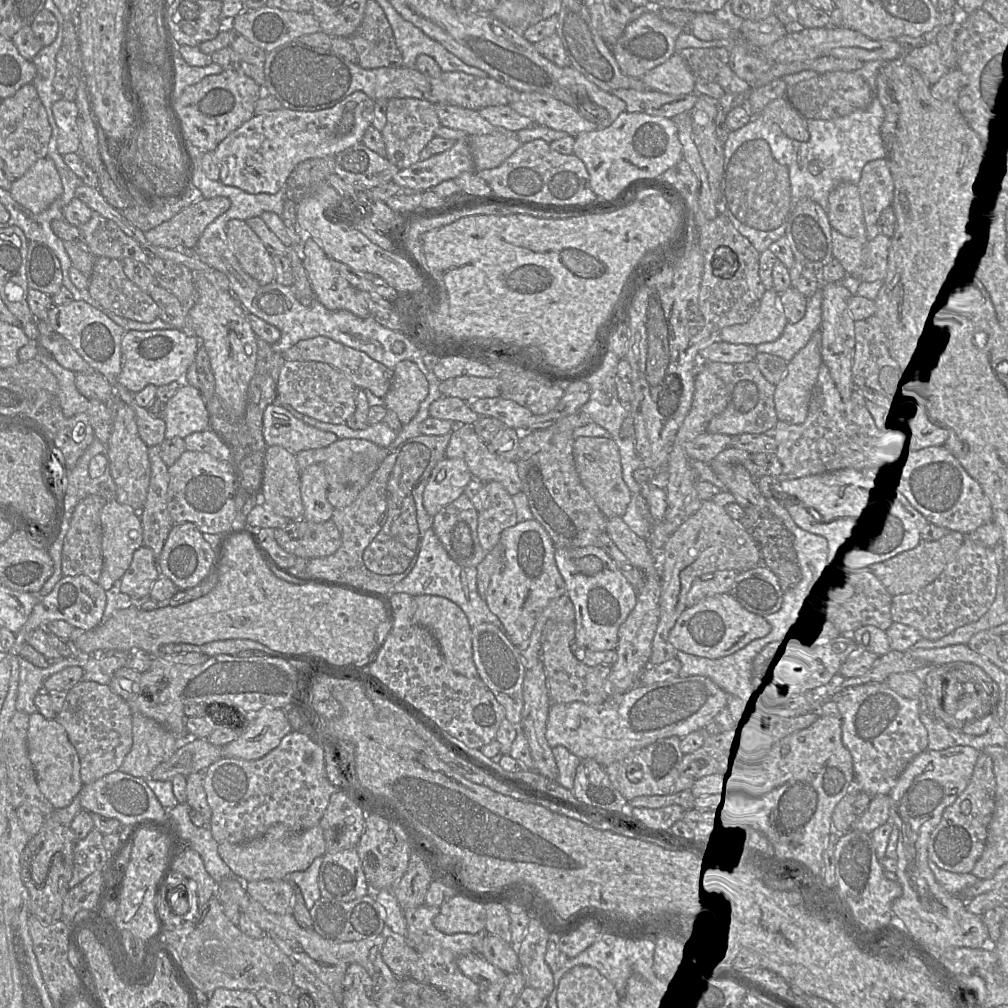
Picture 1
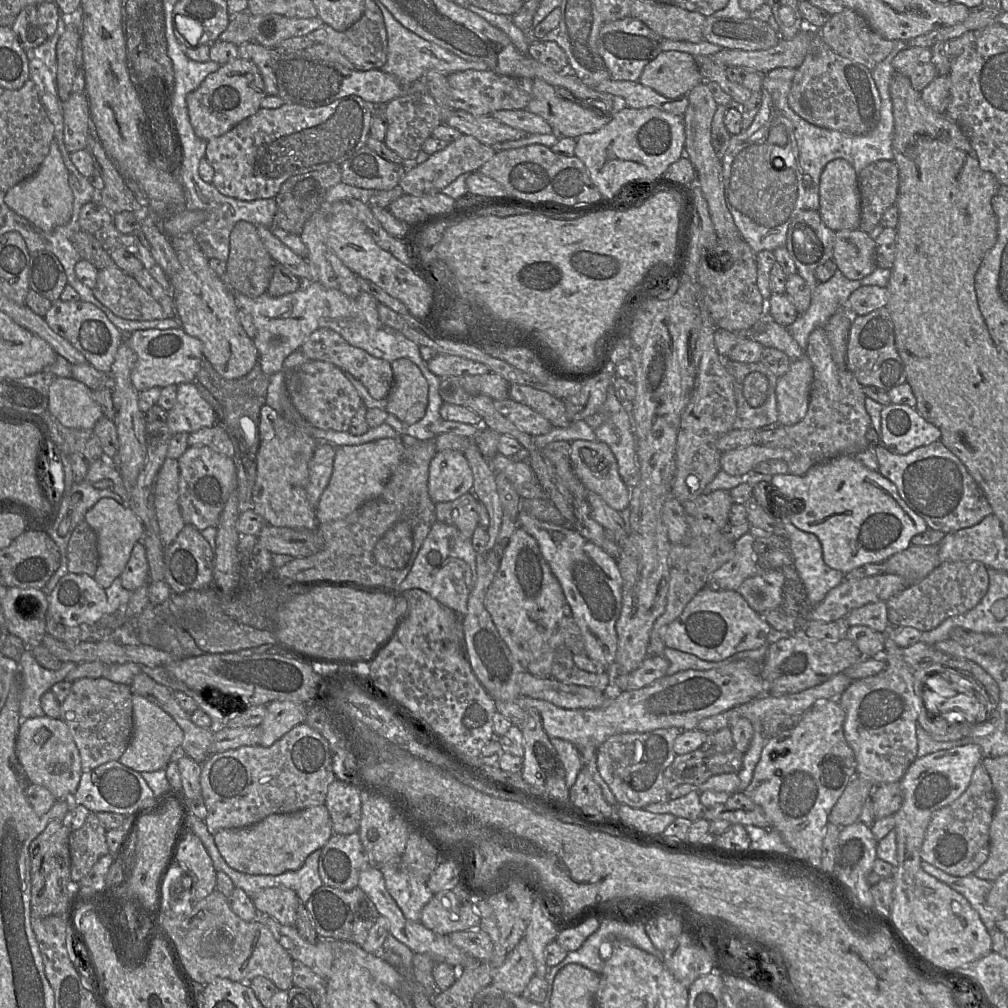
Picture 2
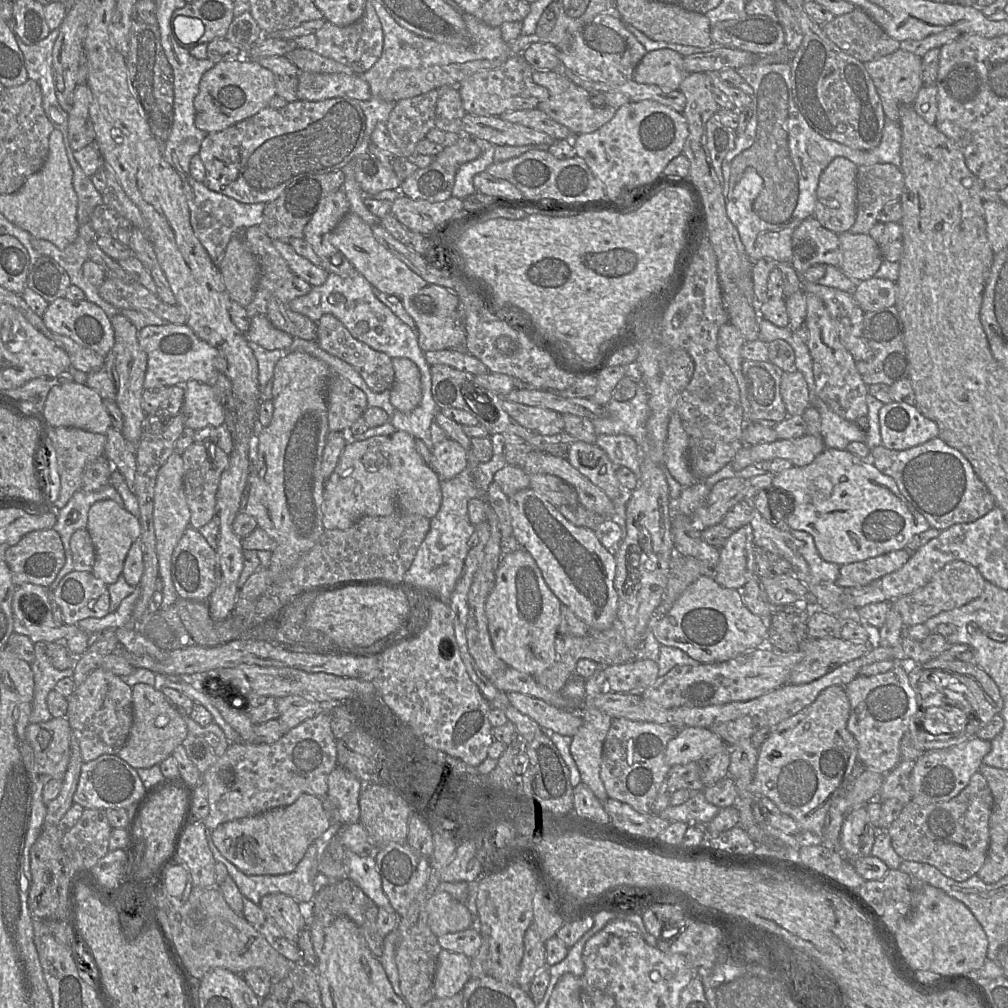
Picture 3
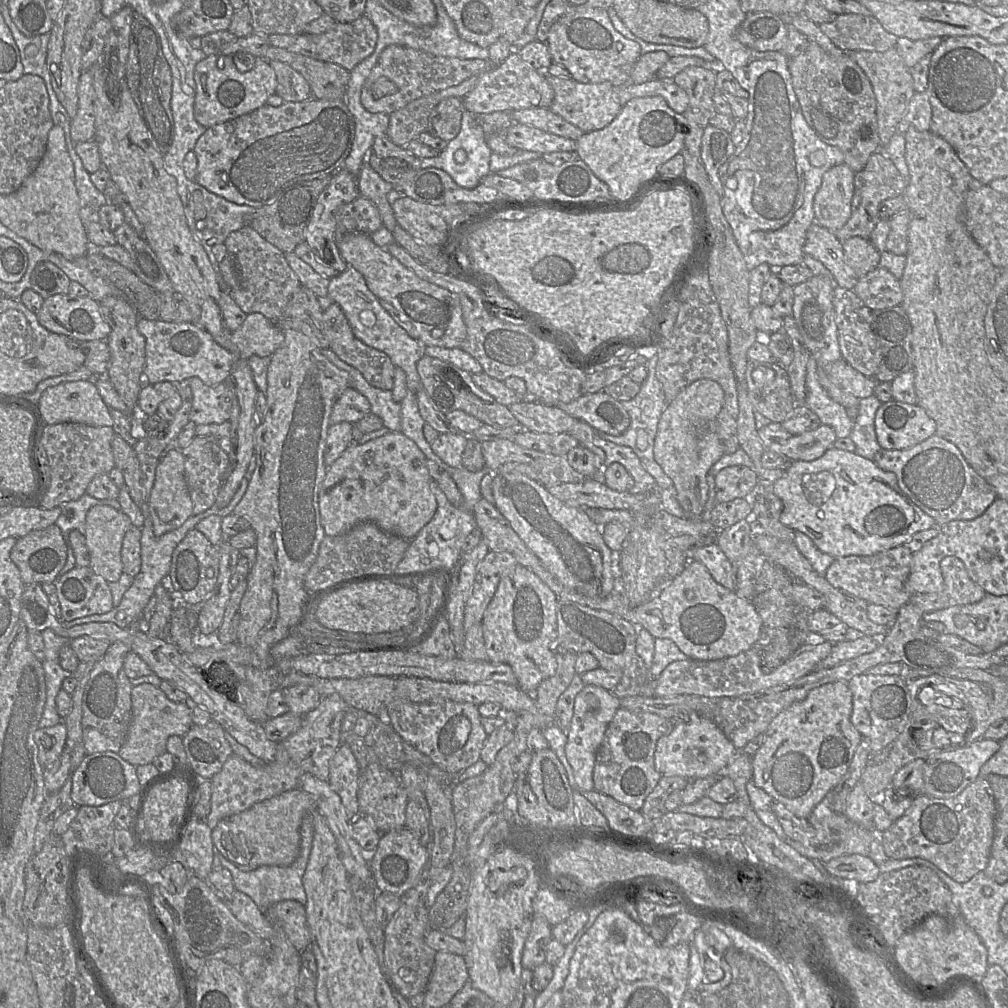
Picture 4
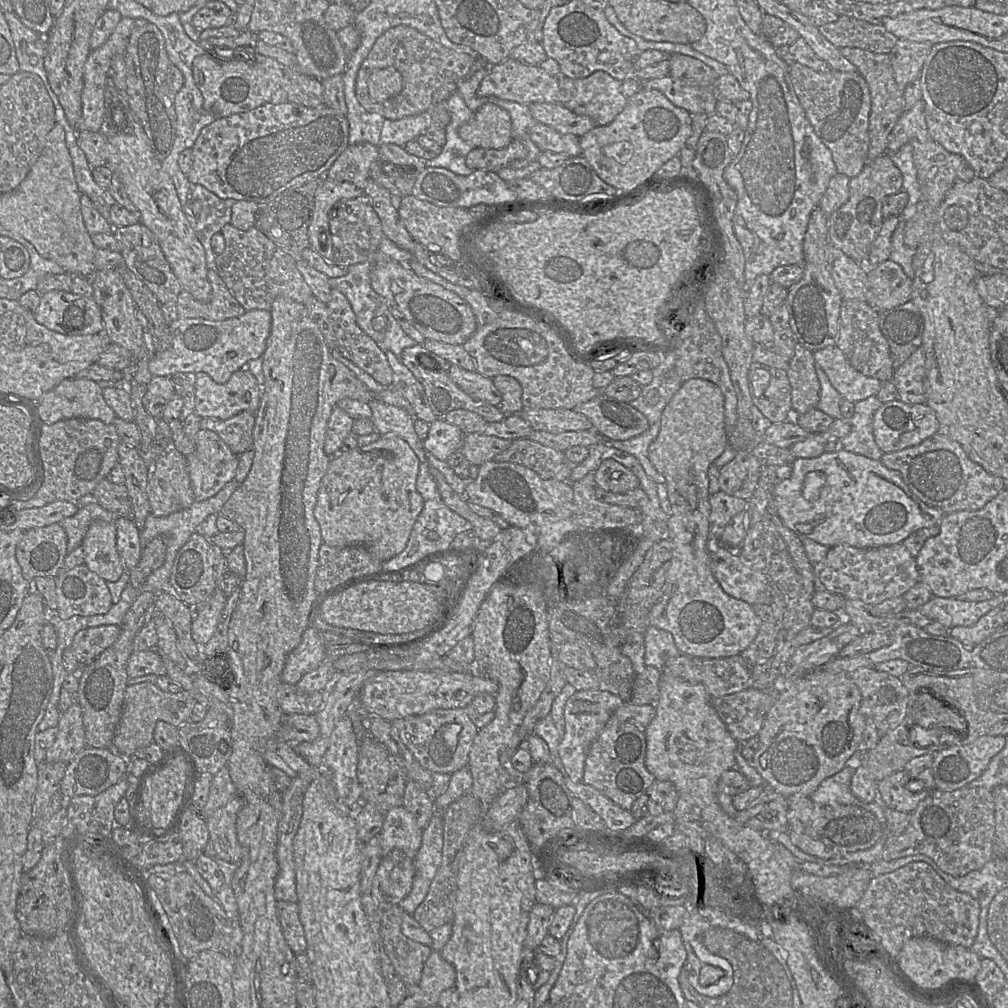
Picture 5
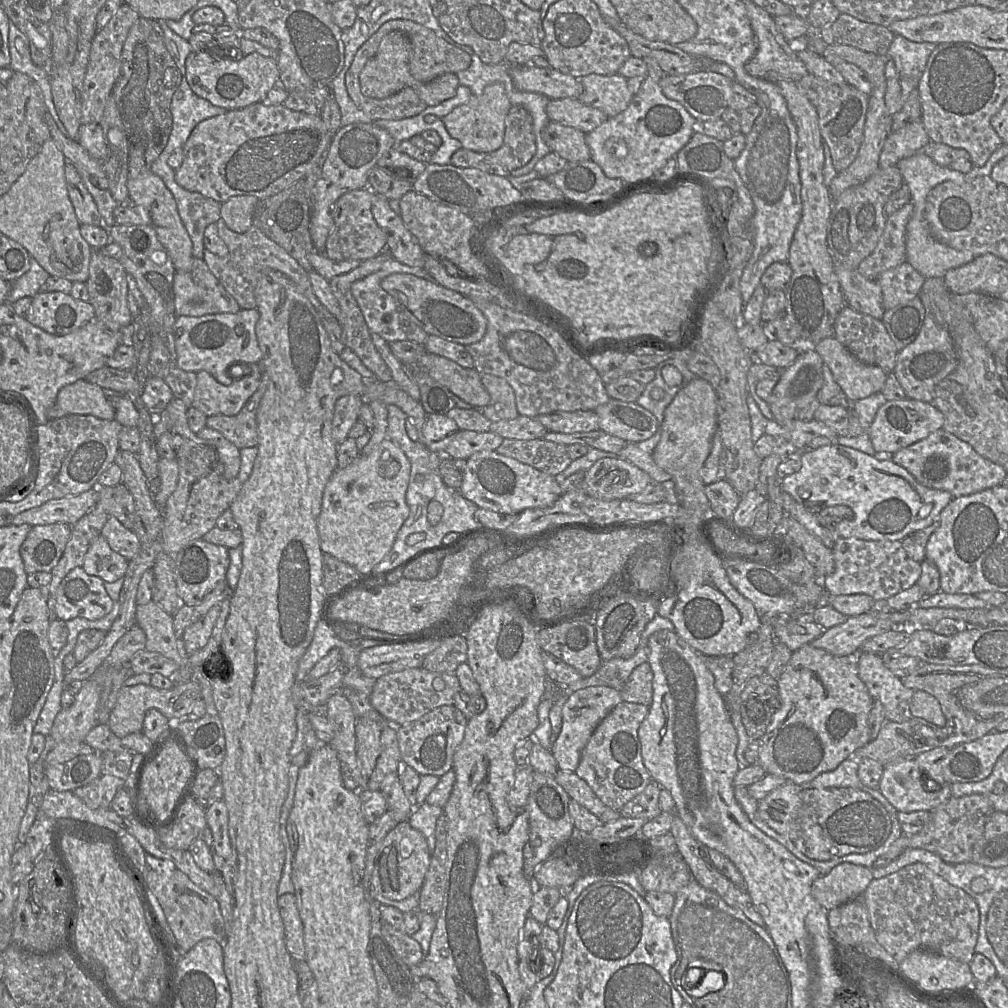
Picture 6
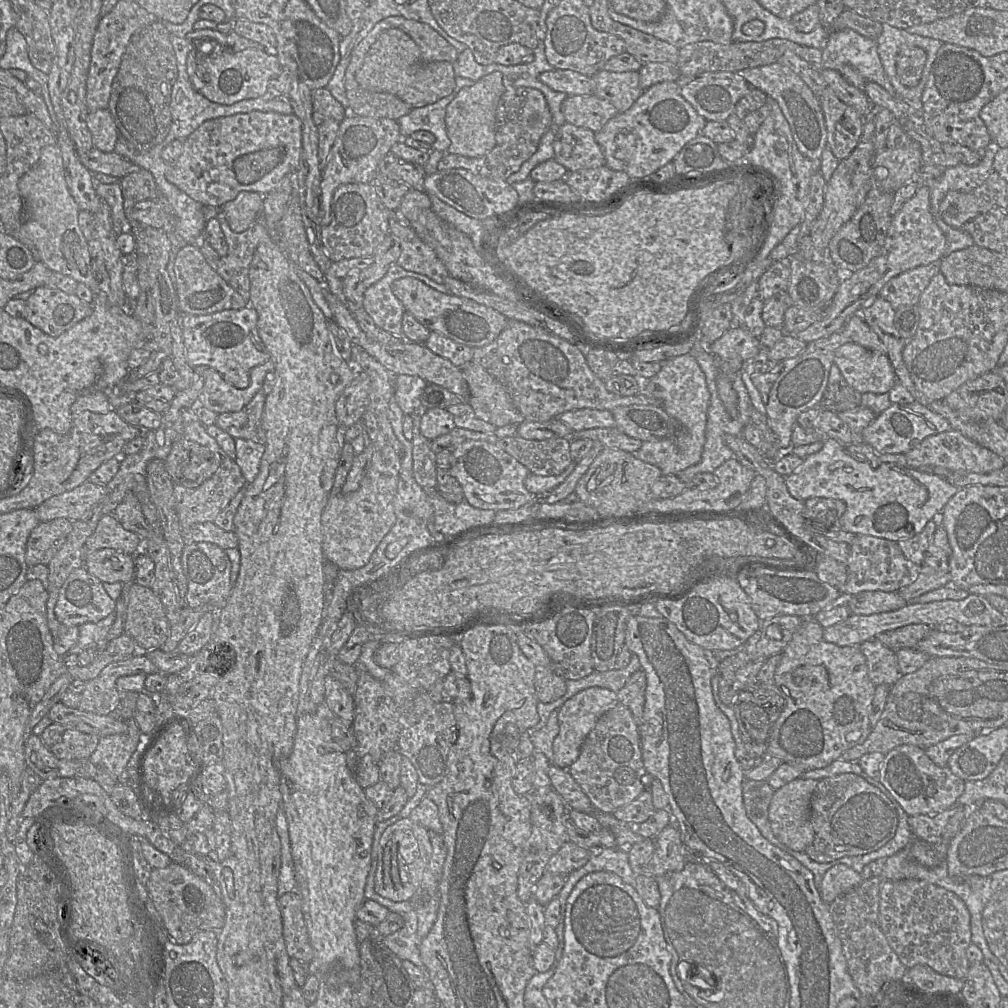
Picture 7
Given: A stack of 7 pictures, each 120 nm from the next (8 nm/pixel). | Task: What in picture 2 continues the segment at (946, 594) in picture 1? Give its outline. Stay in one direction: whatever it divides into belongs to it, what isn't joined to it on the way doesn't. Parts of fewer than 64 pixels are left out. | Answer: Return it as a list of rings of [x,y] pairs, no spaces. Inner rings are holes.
[[[979,561],[940,563],[928,576],[909,584],[886,601],[891,627],[912,627],[921,632],[934,629],[949,617],[961,615],[974,608],[989,587],[988,567]]]

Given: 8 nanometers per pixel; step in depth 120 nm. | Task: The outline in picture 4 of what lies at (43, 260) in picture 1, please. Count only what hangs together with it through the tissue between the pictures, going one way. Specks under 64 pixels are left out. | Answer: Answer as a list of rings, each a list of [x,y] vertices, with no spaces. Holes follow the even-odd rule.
[[[49,261],[37,263],[30,276],[30,287],[42,298],[56,294],[68,294],[71,280],[55,264]]]

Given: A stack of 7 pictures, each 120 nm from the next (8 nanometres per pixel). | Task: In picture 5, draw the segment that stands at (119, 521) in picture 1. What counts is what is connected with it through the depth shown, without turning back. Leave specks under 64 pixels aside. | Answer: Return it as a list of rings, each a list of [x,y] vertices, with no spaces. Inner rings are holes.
[[[94,521],[82,541],[84,563],[105,581],[119,580],[126,570],[116,547],[115,522]]]

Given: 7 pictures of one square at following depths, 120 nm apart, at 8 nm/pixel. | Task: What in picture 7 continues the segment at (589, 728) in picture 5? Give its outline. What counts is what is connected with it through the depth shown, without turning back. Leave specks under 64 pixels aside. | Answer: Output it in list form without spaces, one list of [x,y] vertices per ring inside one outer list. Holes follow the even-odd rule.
[[[590,687],[568,699],[559,708],[559,733],[553,742],[554,760],[552,765],[562,769],[569,769],[577,760],[586,737],[598,719],[618,704],[619,700],[616,692],[600,687]]]

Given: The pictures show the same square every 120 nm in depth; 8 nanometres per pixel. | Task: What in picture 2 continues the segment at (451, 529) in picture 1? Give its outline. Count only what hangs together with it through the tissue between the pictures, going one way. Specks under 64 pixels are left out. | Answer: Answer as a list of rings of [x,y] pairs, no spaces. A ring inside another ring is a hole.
[[[473,492],[450,502],[437,503],[437,521],[456,527],[466,538],[471,539],[479,525],[479,503]]]

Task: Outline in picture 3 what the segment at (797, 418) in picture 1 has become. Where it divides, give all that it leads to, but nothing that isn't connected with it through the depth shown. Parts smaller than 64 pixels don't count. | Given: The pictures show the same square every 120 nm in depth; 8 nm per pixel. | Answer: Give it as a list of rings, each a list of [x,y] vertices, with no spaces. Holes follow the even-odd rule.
[[[796,369],[783,374],[780,392],[788,416],[802,415],[810,406],[807,383],[802,373]]]

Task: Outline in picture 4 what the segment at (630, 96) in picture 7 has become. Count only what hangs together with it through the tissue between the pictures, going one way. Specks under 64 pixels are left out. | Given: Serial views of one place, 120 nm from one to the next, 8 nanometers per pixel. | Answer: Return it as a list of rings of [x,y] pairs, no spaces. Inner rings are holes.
[[[546,73],[545,75],[554,90],[550,110],[584,133],[604,128],[614,120],[623,107],[615,98],[615,87],[610,82],[581,83],[572,77],[564,78]]]

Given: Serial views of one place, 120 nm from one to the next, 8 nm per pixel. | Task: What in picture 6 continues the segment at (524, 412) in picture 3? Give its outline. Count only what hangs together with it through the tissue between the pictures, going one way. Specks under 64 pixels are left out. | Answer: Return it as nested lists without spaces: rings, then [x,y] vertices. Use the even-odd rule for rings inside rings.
[[[555,411],[536,417],[546,429],[555,433],[581,433],[600,430],[599,419],[594,411]]]

